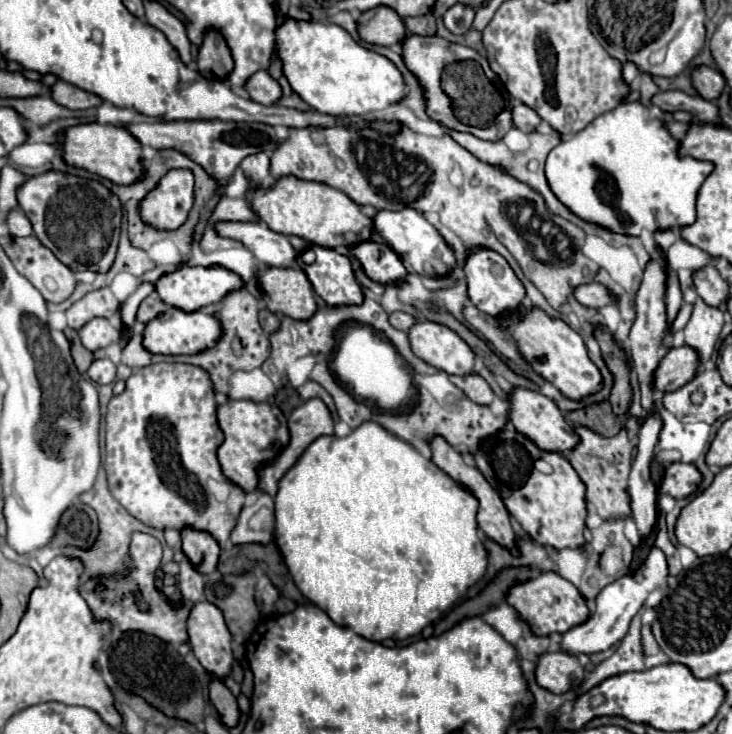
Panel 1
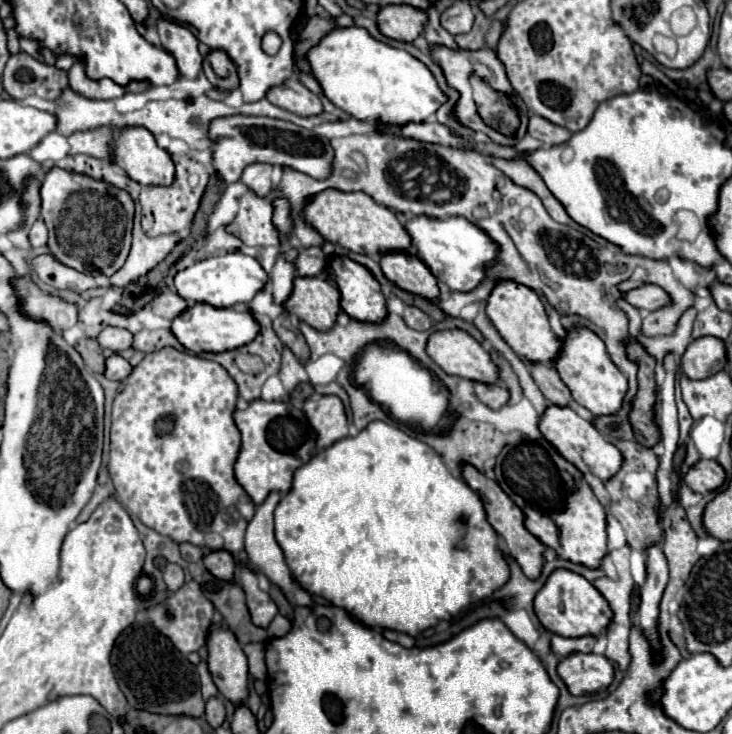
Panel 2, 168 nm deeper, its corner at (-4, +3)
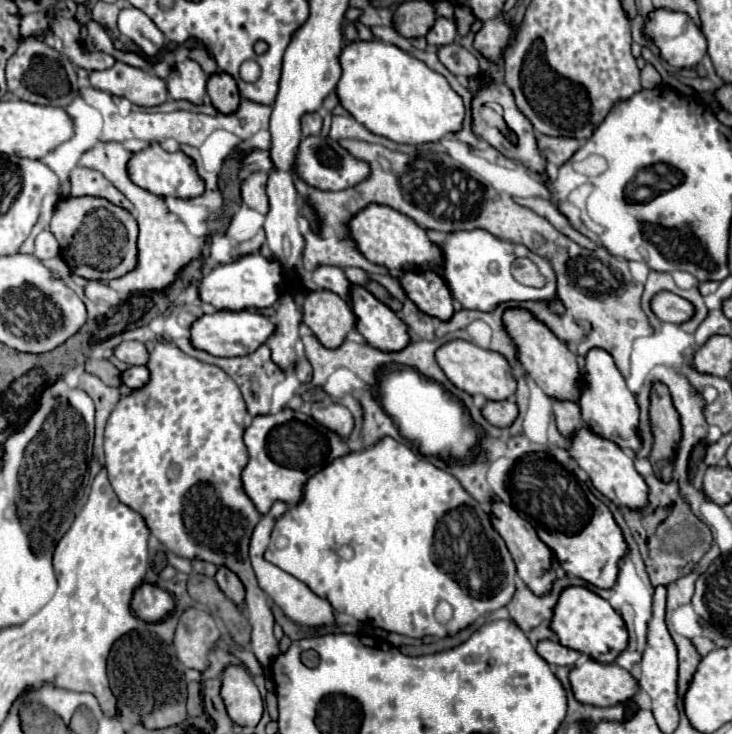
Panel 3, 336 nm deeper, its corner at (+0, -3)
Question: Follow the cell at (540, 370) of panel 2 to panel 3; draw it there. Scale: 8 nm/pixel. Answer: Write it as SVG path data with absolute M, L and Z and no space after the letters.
M551 398L551 404L553 404L555 422L557 422L559 432L565 438L569 438L573 434L573 430L583 424L581 414L579 414L579 404L573 400L557 400L557 398Z

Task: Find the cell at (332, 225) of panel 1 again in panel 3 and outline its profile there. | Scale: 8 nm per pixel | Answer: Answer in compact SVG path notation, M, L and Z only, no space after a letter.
M371 204L363 208L355 218L349 222L349 234L357 244L359 252L373 264L385 266L397 272L409 272L423 266L441 266L441 250L435 242L431 242L421 226L417 226L409 216L389 208Z

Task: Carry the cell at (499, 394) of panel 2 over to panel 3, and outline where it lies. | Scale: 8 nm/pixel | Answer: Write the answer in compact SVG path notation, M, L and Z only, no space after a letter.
M511 398L509 400L501 400L501 402L487 400L487 404L483 406L481 414L493 426L505 428L505 426L509 426L517 418L517 406L515 406L515 402Z

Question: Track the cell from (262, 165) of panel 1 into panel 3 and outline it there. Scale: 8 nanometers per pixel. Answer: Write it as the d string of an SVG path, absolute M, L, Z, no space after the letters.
M253 172L249 178L245 178L241 182L241 200L243 200L243 204L247 204L249 208L253 208L261 214L267 214L269 204L267 204L265 186L267 186L267 174L265 172Z

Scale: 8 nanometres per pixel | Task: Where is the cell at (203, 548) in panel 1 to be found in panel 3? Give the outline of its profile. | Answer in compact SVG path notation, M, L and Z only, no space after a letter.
M221 566L217 570L217 574L215 574L215 582L223 590L223 594L227 594L227 598L231 598L237 606L243 606L245 588L243 588L241 580L237 578L237 574L233 574L231 570L227 570L225 566Z

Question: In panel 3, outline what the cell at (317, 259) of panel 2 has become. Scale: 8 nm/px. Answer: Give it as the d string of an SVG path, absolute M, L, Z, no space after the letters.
M317 266L313 270L313 282L317 288L323 290L331 290L335 294L339 294L345 302L351 302L349 298L349 280L345 278L343 270L337 266Z

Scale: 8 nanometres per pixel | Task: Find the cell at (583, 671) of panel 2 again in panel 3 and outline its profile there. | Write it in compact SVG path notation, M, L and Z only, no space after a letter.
M587 660L569 672L575 700L591 706L613 706L633 698L639 690L637 680L617 664Z

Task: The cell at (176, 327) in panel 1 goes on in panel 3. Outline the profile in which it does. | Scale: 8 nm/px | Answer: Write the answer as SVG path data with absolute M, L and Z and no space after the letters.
M241 310L241 312L213 312L213 314L203 314L199 320L193 322L191 326L191 344L199 350L205 350L213 356L247 356L251 352L255 352L263 342L267 342L267 338L271 336L275 324L257 314L257 312L249 312L249 310Z

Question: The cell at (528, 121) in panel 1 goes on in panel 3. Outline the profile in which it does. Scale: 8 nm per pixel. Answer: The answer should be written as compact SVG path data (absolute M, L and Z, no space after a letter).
M537 134L537 146L539 146L541 156L547 160L547 170L545 172L549 176L553 176L555 170L563 162L567 162L581 144L575 138L555 138L555 136Z

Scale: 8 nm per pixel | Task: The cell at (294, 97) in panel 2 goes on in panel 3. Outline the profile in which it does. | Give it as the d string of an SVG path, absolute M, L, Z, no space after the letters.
M319 112L307 114L307 118L303 118L303 136L311 136L311 134L319 134L319 132L321 132Z

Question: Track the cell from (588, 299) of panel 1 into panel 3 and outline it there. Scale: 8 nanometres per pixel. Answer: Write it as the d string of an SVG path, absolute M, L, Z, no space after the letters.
M659 292L651 300L651 310L661 322L681 324L693 316L693 306L673 292Z

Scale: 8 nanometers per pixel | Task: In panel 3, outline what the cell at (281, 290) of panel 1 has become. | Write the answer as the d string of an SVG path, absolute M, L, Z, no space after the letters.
M313 290L307 292L303 302L303 324L313 330L323 346L337 348L347 332L355 328L355 314L335 292Z

